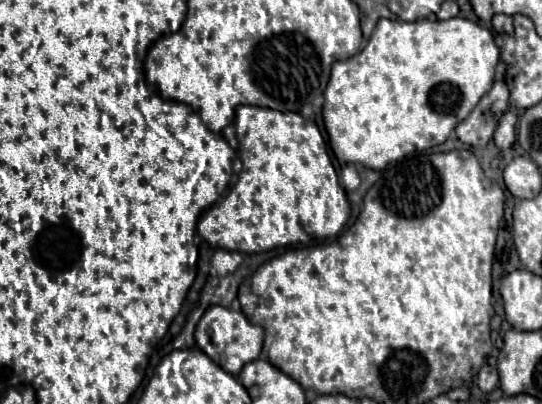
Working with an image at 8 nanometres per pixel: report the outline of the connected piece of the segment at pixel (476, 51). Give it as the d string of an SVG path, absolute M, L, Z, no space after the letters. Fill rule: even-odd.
M457 16L437 22L379 20L369 44L359 54L333 64L323 104L323 120L333 154L339 162L381 170L409 152L443 144L455 126L475 108L481 96L491 90L497 62L499 48L495 46L493 34L467 18Z

